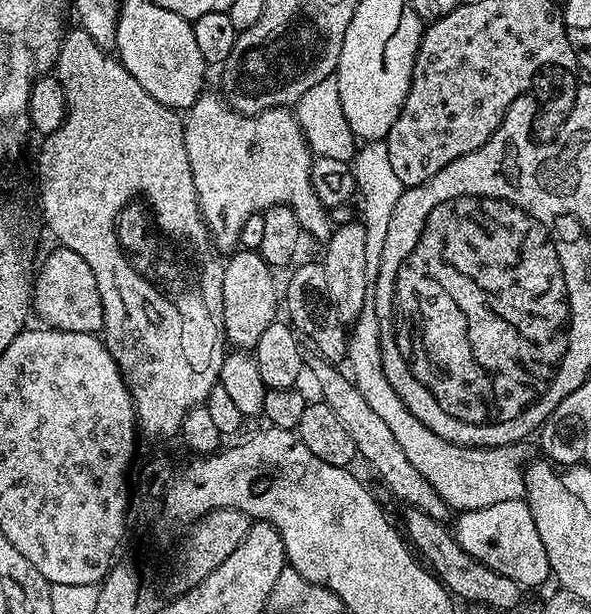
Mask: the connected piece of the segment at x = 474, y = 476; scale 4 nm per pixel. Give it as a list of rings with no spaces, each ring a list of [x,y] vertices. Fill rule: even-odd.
[[[373,305],[360,309],[360,317],[349,324],[346,340],[345,362],[350,363],[349,374],[356,389],[360,389],[360,397],[368,401],[368,405],[388,425],[392,437],[396,437],[396,445],[404,449],[404,457],[412,461],[417,471],[424,476],[436,493],[444,497],[449,506],[458,513],[484,509],[500,501],[521,499],[526,493],[526,476],[523,471],[525,446],[508,447],[465,447],[452,441],[444,441],[444,437],[436,437],[428,425],[416,421],[412,413],[400,401],[396,389],[384,377],[382,358],[380,357],[380,321],[376,317]]]

